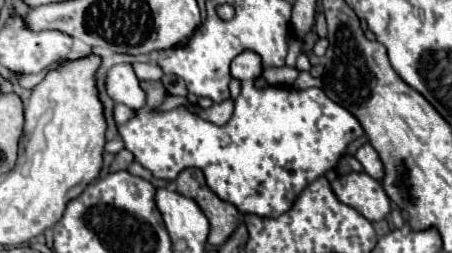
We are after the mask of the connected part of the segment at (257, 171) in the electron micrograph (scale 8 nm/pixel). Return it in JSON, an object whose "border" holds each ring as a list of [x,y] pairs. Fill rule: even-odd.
{"border":[[[244,50],[232,60],[230,74],[232,78],[240,80],[241,93],[234,101],[232,118],[224,126],[202,120],[198,114],[192,114],[186,108],[160,112],[158,106],[166,98],[166,88],[162,86],[162,82],[140,82],[140,88],[146,94],[146,104],[134,110],[134,116],[126,124],[118,126],[118,136],[122,138],[126,150],[134,154],[134,160],[148,168],[156,178],[174,180],[186,168],[200,168],[204,172],[208,188],[222,200],[232,202],[242,214],[278,218],[292,208],[298,194],[310,182],[314,182],[318,176],[324,176],[338,164],[338,160],[346,152],[346,146],[352,140],[360,138],[364,130],[346,108],[332,102],[320,88],[256,88],[254,82],[262,76],[262,58],[252,50]]]}

